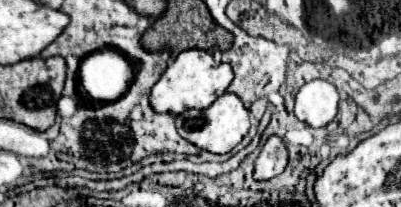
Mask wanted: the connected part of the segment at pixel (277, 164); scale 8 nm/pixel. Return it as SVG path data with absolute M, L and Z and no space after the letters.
M272 135L266 145L262 147L256 163L254 163L254 179L256 181L268 181L276 175L280 175L288 165L288 149L284 141L276 135Z

